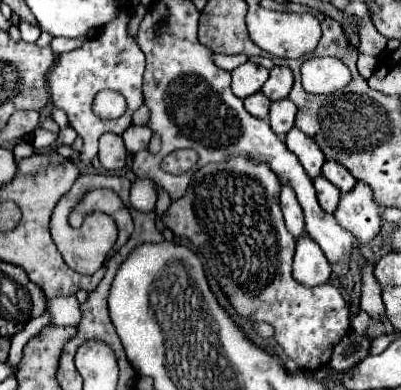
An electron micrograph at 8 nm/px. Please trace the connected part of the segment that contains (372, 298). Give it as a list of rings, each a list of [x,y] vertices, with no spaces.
[[[367,262],[363,268],[363,294],[361,294],[361,310],[365,310],[373,320],[381,320],[385,316],[385,304],[381,302],[381,286],[371,284],[373,262]]]

